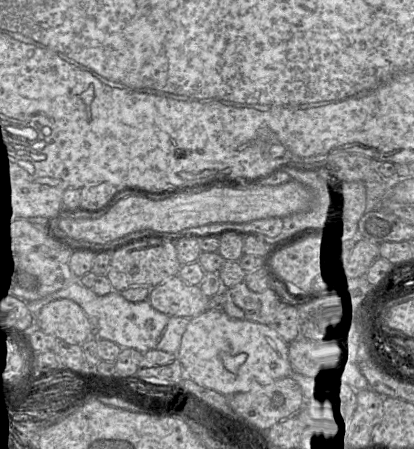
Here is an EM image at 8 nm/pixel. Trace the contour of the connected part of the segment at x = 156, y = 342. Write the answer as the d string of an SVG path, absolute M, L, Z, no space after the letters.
M74 280L60 290L34 302L22 303L32 316L44 305L57 299L70 299L77 303L86 313L92 324L92 336L106 339L121 348L133 348L141 353L149 350L161 350L177 354L182 336L189 323L189 318L171 316L154 309L148 300L130 302L120 292L112 291L106 295L97 295L92 289L84 287L78 280Z

